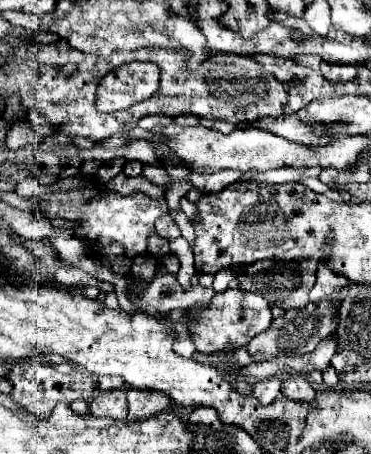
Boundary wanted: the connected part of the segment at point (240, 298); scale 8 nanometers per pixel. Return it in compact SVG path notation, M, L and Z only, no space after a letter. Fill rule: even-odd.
M228 289L222 295L214 295L208 309L204 309L204 313L208 313L208 317L204 317L204 325L202 325L202 317L196 317L198 323L188 323L188 329L192 331L192 339L196 345L196 351L200 353L216 353L216 351L228 351L228 349L236 349L236 347L244 347L248 345L248 341L262 333L270 321L272 321L272 313L270 313L270 305L264 297L244 291L244 289ZM198 331L206 331L206 335L214 335L214 337L222 337L228 343L198 343Z

